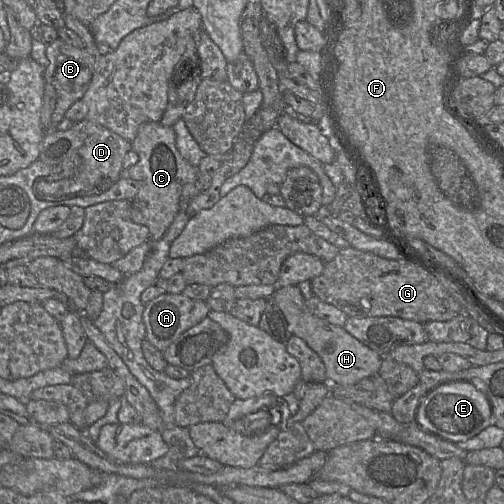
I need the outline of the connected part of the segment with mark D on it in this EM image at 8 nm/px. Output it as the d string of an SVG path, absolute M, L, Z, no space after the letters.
M88 119L75 123L67 130L52 129L46 132L41 142L39 160L48 165L57 166L67 156L76 153L80 157L80 165L73 176L54 182L41 180L37 183L35 181L33 189L39 198L53 201L62 199L61 196L70 193L90 191L104 178L116 183L121 177L125 155L131 150L132 142Z

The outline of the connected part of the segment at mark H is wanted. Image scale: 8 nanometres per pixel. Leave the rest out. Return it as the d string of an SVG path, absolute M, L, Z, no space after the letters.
M298 285L277 286L272 298L284 314L293 335L303 339L320 356L330 384L349 386L378 374L382 357L348 333L344 327L331 324L311 313Z

